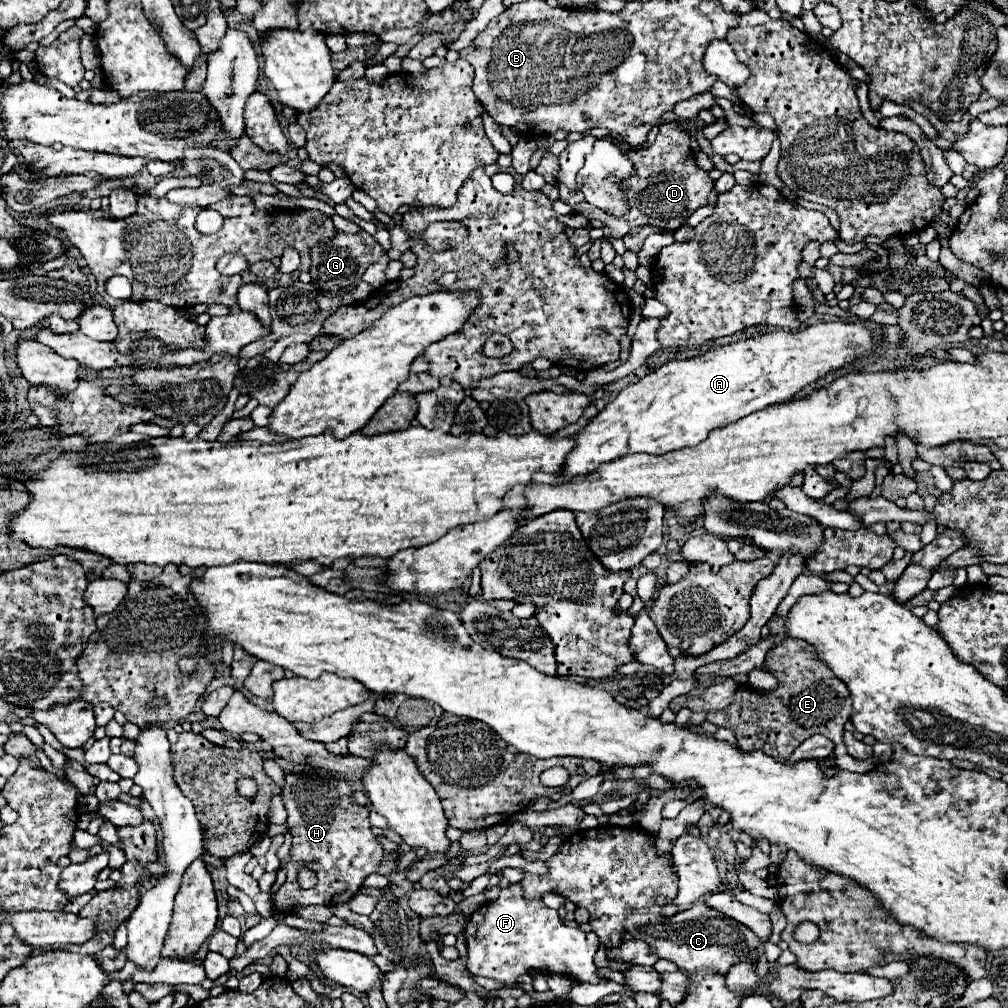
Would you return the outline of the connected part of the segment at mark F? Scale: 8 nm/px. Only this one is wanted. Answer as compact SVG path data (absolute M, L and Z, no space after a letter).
M510 884L502 888L502 894L494 902L482 904L468 920L466 930L464 930L466 946L468 946L468 970L474 976L484 976L484 978L494 978L504 984L516 984L516 978L520 974L540 970L540 972L556 972L556 974L566 974L570 978L576 978L580 982L602 982L596 974L596 964L594 964L594 954L598 950L598 936L594 932L582 932L580 928L572 928L562 924L560 916L556 910L548 908L542 900L526 900L522 884Z

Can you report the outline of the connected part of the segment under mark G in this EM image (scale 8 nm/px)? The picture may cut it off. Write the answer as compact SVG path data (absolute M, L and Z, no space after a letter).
M336 230L336 234L328 242L318 242L310 248L312 264L310 264L310 276L312 284L324 292L328 298L340 298L356 290L358 282L362 280L362 274L366 268L384 254L384 248L368 234L368 232L356 232L356 234L344 234Z

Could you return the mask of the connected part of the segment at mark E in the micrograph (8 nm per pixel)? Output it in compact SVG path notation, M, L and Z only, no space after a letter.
M788 638L766 656L770 674L776 676L778 688L774 692L760 692L750 686L740 686L734 702L724 710L712 710L708 722L728 728L736 734L736 746L742 752L762 750L766 756L772 756L778 762L786 758L812 734L824 734L834 742L836 764L848 772L868 772L874 770L874 760L854 760L848 756L842 742L844 724L852 712L852 698L842 680L838 680L830 668L816 660L814 648L804 640Z

